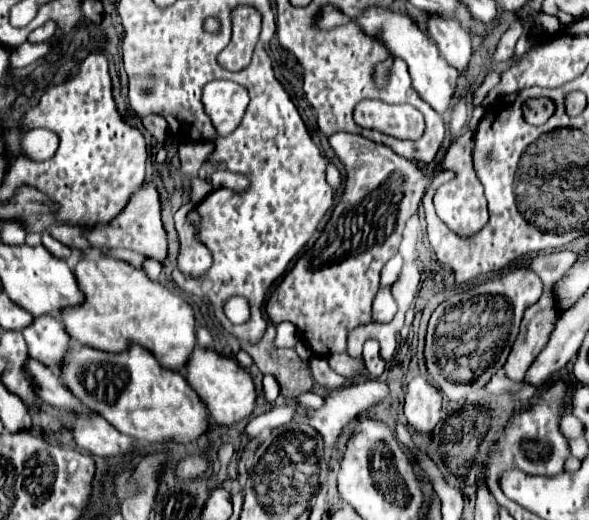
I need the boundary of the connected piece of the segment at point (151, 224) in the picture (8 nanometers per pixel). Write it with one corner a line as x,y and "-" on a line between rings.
145,182
127,202
127,208
111,222
107,224
97,224
91,230
83,230
83,236
87,238
89,246
93,248
127,248
133,252
139,252
147,258
159,260
163,262
167,258
167,232
165,232
165,224
161,218
161,210
159,210
161,202
159,202
159,192
157,186
153,182

